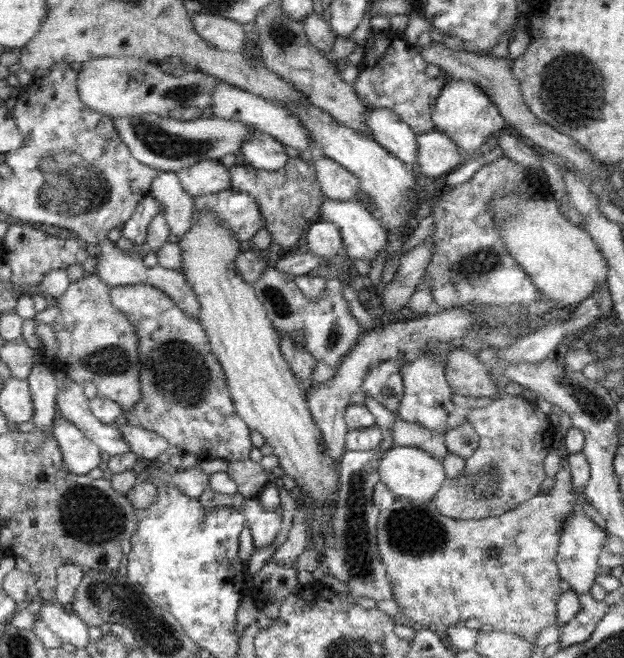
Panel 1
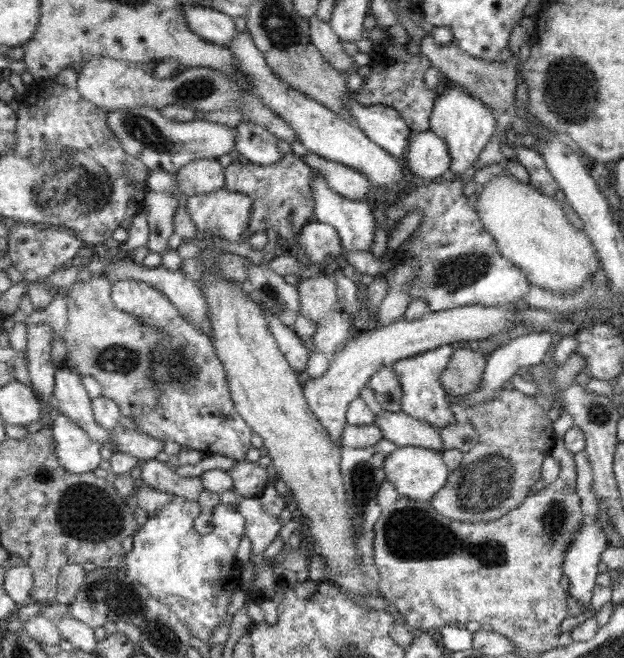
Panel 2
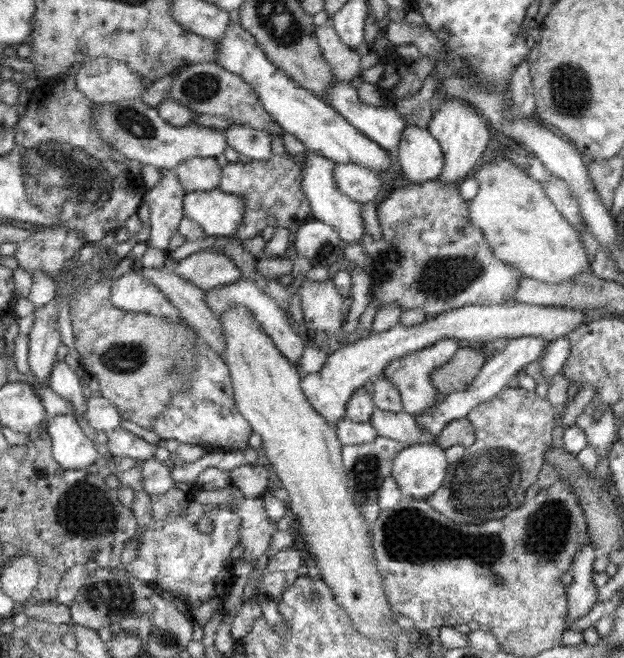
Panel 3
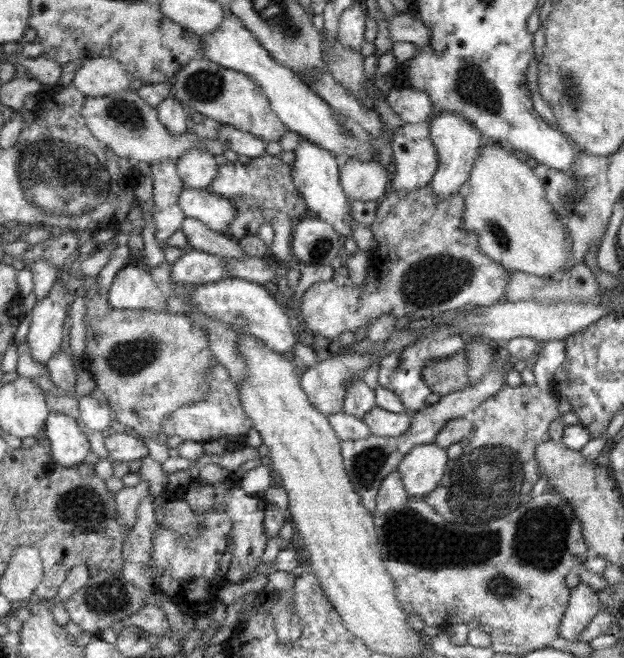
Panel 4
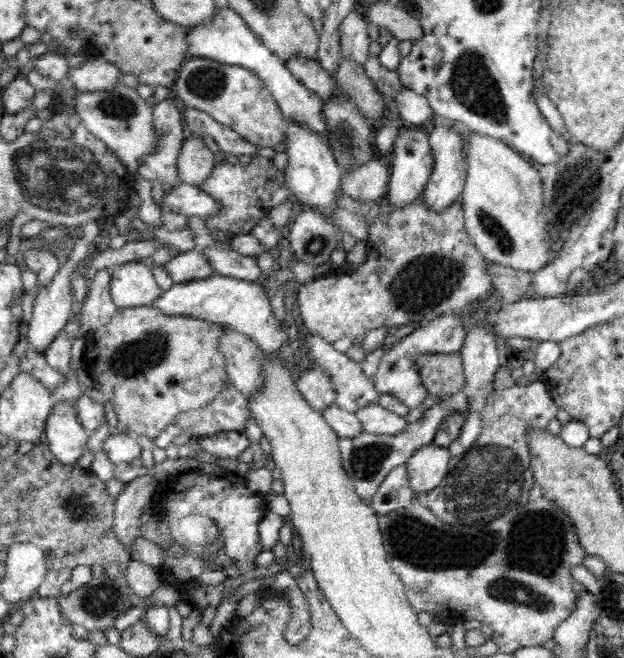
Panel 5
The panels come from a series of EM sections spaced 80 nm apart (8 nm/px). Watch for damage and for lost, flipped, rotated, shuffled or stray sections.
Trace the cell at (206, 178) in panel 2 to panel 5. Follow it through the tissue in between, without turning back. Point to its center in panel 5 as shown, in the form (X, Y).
(197, 161)

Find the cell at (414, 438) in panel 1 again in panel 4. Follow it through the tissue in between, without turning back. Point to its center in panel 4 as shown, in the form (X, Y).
(382, 423)

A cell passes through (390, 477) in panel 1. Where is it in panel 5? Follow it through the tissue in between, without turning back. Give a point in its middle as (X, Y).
(428, 467)

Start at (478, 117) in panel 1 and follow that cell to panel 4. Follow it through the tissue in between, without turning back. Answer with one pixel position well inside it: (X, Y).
(459, 142)

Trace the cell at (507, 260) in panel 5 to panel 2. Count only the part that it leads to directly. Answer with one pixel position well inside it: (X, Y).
(530, 230)

